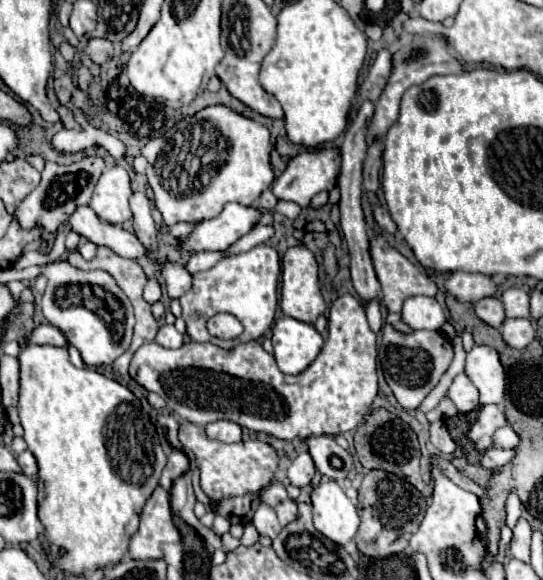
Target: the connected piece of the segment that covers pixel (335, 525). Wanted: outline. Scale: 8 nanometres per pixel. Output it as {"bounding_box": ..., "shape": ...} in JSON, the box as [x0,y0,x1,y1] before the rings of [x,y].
{"bounding_box":[312,480,358,546],"shape":[[[326,480],[312,490],[314,528],[344,546],[358,530],[358,512],[336,480]]]}

